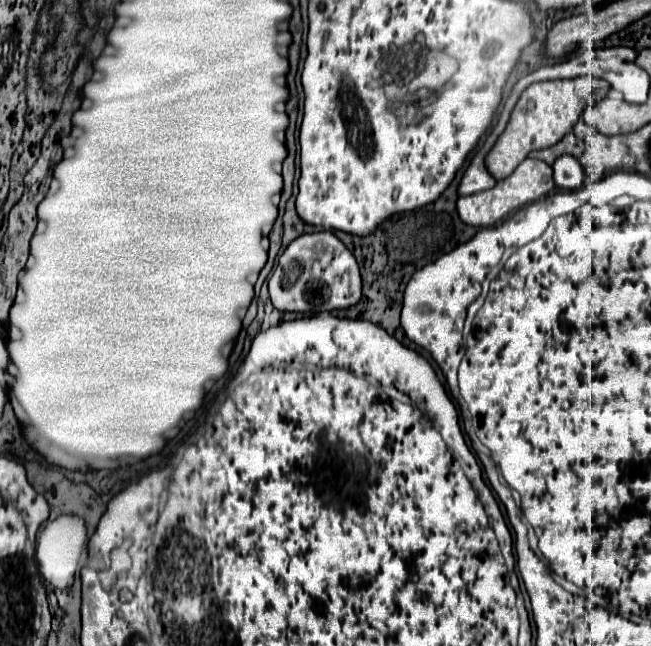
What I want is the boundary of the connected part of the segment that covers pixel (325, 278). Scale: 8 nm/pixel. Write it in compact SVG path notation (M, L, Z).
M330 231L304 233L296 237L282 253L278 267L274 269L270 281L270 299L272 305L280 311L298 311L298 313L322 313L332 309L346 309L356 305L362 297L360 269L352 253L344 247L340 239Z

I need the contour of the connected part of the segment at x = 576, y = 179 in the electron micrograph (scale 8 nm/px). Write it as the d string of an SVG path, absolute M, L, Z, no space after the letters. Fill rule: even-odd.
M562 155L552 163L554 183L562 189L580 189L584 181L584 169L572 155Z

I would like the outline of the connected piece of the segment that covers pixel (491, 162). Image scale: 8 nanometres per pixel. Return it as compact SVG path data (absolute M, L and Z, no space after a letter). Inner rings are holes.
M578 77L578 79L562 79L562 81L542 81L542 83L532 83L526 87L512 109L512 117L486 155L486 169L488 173L500 181L508 177L524 159L530 151L536 149L546 149L556 145L566 133L572 131L574 123L580 119L586 107L596 103L606 95L610 85L604 79L596 77Z

